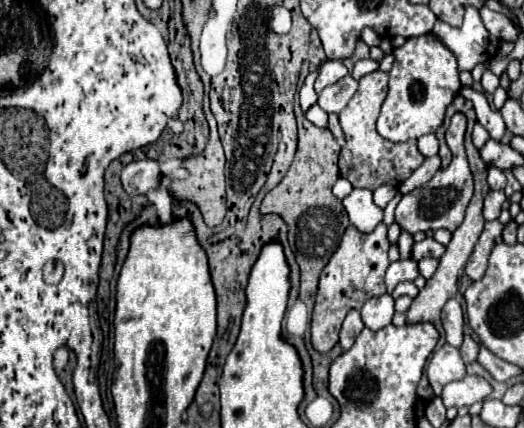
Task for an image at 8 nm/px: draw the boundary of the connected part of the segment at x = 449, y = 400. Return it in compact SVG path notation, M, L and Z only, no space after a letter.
M466 375L460 381L452 381L444 387L444 391L440 393L442 401L446 407L470 407L476 401L484 401L486 397L490 397L492 387L484 377L476 377L476 375Z

